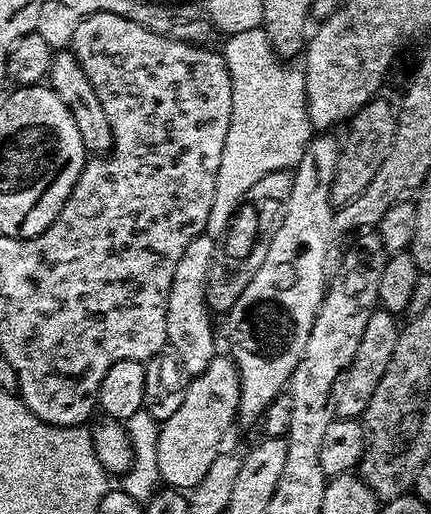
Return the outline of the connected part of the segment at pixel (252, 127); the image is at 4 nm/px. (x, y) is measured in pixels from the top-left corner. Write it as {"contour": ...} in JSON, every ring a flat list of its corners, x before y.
{"contour":[[264,27,243,30,243,34,235,34,228,37,224,42,226,44,225,48,223,47,223,55,225,57,225,65,229,70,229,77,231,78,231,122,227,126,227,142,223,142,223,158,219,158,219,174,215,178,215,202,211,202,211,214,207,218,207,226,205,227,205,232,214,238,221,238,226,235,229,221,234,219,235,213,240,209,247,190,251,190,251,186,255,186,255,182,259,182,259,178,263,178,269,172,284,172,296,168,299,161,303,158,303,154,307,150,311,139,309,105,305,102,305,77,298,69,296,72,293,68,284,68,281,65,284,63,274,52]]}

